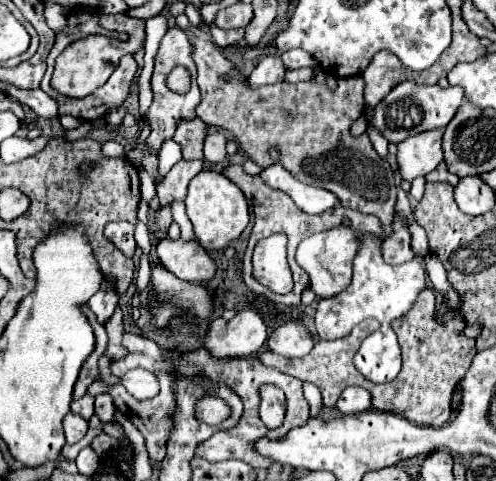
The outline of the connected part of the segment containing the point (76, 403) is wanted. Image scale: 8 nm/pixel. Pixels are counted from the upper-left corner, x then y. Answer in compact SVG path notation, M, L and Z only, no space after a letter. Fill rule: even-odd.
M85 394L83 398L73 400L73 402L71 402L71 412L73 412L73 414L79 414L79 416L85 418L85 420L89 420L89 418L93 416L93 396Z

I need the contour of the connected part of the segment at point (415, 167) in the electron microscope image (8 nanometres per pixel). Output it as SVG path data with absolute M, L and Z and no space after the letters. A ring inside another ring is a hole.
M429 130L411 136L397 146L397 164L403 180L413 182L419 176L427 176L443 162L441 136L443 130Z

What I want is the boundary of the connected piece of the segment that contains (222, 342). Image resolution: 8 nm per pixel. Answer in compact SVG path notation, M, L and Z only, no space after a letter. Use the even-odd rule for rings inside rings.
M241 310L225 324L211 324L203 346L217 362L247 358L263 346L267 338L265 330L267 328L257 312Z

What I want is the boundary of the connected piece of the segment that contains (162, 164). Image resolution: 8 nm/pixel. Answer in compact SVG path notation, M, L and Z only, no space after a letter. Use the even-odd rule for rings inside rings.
M165 140L157 158L159 158L159 180L161 180L181 160L181 146L173 140Z

